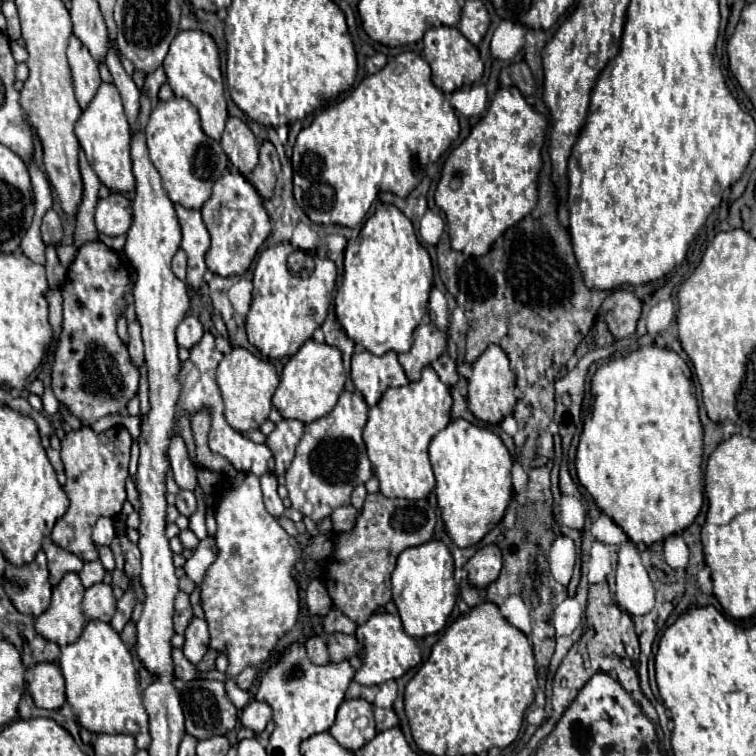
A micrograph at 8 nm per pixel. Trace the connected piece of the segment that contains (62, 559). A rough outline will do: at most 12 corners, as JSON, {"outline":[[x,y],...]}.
{"outline":[[55,543],[45,547],[53,587],[69,571],[79,573],[83,561]]}

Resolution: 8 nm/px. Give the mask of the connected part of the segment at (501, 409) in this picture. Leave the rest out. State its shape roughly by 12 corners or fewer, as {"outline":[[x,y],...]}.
{"outline":[[499,345],[473,363],[467,405],[499,425],[515,407],[515,377]]}

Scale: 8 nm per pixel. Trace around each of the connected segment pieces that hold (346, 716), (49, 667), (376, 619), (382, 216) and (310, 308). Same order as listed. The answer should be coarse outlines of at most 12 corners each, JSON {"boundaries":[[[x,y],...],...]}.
{"boundaries":[[[343,701],[329,733],[347,751],[377,735],[373,705]],[[37,663],[29,693],[37,707],[65,703],[65,679],[55,663]],[[375,613],[359,627],[361,685],[399,679],[421,663],[399,615]],[[379,203],[345,249],[335,315],[407,353],[433,285],[411,221]],[[289,243],[253,271],[247,337],[265,359],[293,357],[323,325],[333,261],[287,269]]]}

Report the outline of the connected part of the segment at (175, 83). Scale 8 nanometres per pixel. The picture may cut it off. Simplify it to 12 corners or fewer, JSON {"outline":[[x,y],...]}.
{"outline":[[179,31],[163,61],[175,97],[189,99],[207,137],[227,121],[211,35]]}

